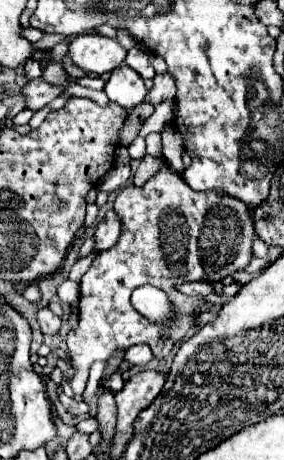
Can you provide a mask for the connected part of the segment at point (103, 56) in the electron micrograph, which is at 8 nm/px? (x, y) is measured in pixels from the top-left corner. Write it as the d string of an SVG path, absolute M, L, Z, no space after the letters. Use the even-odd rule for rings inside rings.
M82 34L76 36L70 44L70 56L78 68L86 74L100 76L104 72L112 72L126 58L126 48L120 46L116 38L100 36L100 34Z

